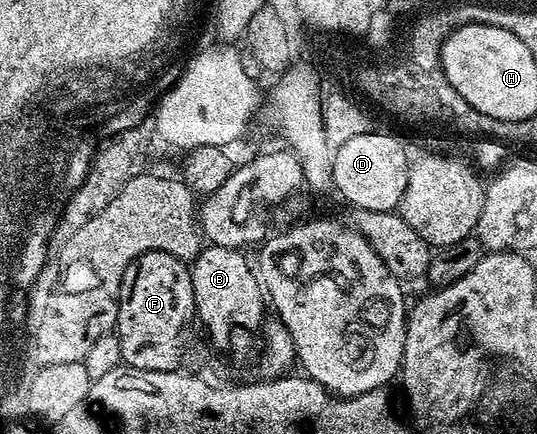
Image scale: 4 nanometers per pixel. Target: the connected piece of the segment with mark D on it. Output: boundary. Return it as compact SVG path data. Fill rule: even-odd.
M369 131L354 135L354 139L335 146L332 153L332 189L340 192L353 205L353 210L391 213L405 191L409 164L410 156L394 134Z

